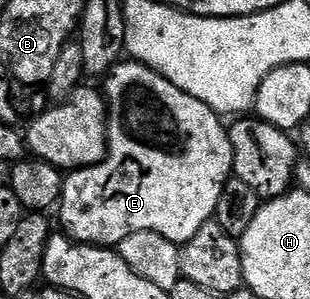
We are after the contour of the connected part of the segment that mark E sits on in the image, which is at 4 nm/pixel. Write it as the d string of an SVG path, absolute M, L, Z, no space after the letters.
M123 60L105 75L106 159L100 164L65 175L62 184L62 226L67 238L79 244L116 248L128 236L143 230L156 232L179 244L192 240L206 222L213 219L220 192L232 176L234 153L230 131L208 104L188 96L176 84L148 68L143 62Z

